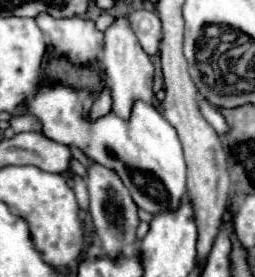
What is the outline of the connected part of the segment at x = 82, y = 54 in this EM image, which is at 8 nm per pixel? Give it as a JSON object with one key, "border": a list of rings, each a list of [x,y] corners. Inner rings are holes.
{"border":[[[36,16],[36,22],[56,54],[68,56],[76,64],[98,64],[102,32],[94,28],[92,20],[52,20],[52,16]]]}

